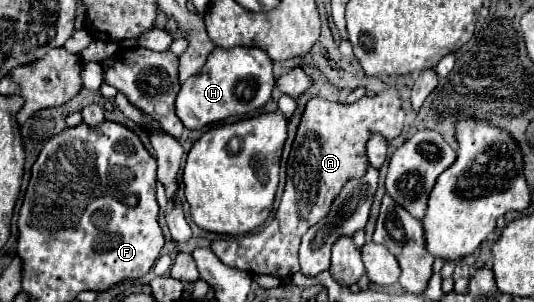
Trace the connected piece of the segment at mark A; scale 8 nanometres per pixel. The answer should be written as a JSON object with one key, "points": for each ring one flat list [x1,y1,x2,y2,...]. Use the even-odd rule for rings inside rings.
{"points":[[393,89,363,97,351,105,311,97,291,147,287,161,287,185,273,220,255,235,213,241,211,251,225,265,247,273,273,275,277,279,293,277,301,269,297,253,303,233,327,215,333,199,351,177,361,177,365,173,369,165,365,153,367,137,371,133,381,133,387,137,387,141,393,141,401,133,403,117,405,113,401,109,401,99]]}

